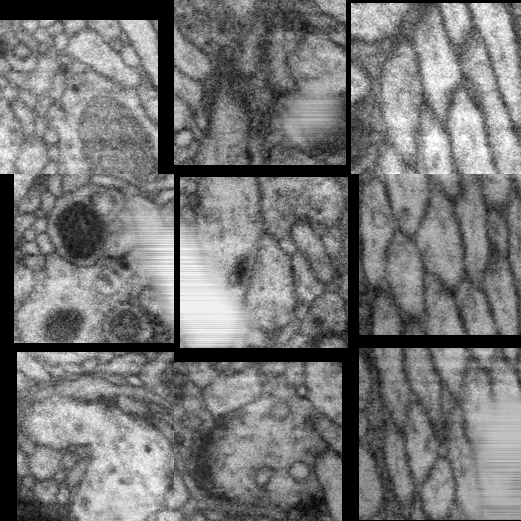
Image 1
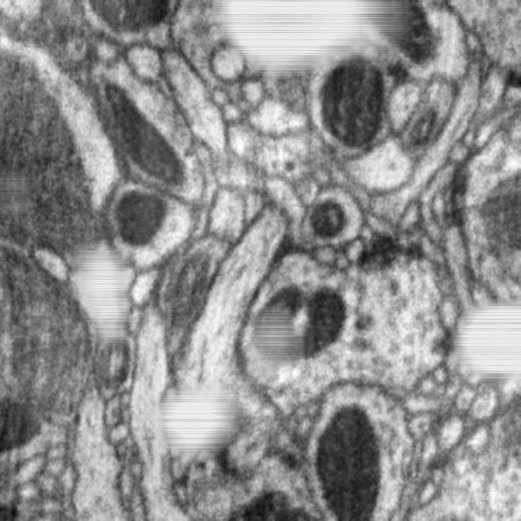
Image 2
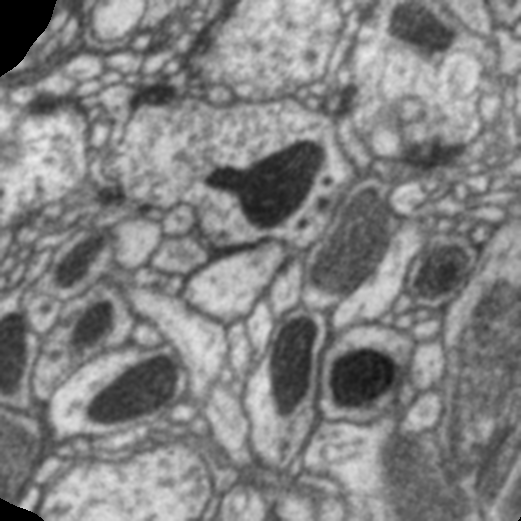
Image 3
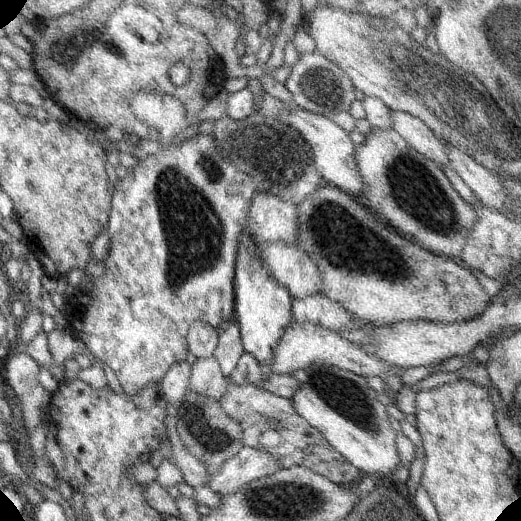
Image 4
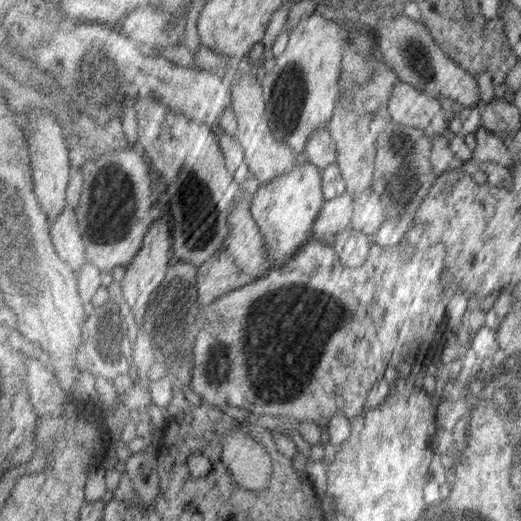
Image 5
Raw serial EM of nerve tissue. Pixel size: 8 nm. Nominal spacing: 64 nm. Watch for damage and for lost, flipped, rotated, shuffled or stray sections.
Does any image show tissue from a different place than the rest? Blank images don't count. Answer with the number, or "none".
1

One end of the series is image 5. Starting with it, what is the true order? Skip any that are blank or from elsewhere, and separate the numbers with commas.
5, 4, 3, 2

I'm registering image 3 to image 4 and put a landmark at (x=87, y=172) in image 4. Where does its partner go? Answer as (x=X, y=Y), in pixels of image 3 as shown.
(x=297, y=64)

